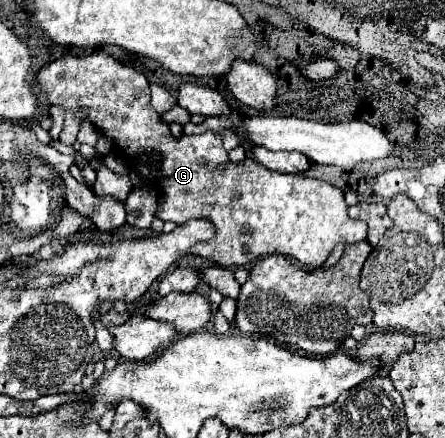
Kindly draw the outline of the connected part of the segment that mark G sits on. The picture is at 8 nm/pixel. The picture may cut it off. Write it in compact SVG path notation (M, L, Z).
M93 53L87 57L61 57L49 65L45 65L37 75L39 85L49 97L51 105L61 105L67 109L67 121L63 127L63 133L59 135L59 141L63 145L73 145L77 139L81 113L79 109L87 109L89 121L99 127L109 139L113 139L115 151L133 165L133 159L139 159L143 155L157 153L163 159L163 165L159 169L161 179L161 209L155 213L163 221L173 221L177 225L183 225L189 219L211 219L215 223L217 235L215 239L207 243L197 243L191 253L211 259L219 265L247 265L253 263L265 255L289 255L295 257L299 263L309 267L321 267L329 255L333 253L337 243L353 245L357 241L365 241L367 225L361 219L351 219L347 213L347 203L343 197L343 191L331 183L301 177L301 175L285 175L277 171L265 169L261 163L253 159L245 159L241 163L233 163L227 157L227 151L223 149L221 137L217 133L201 133L201 135L181 135L181 139L175 139L169 131L169 125L165 125L159 117L159 113L151 107L151 93L149 93L149 81L143 73L139 73L133 67L121 65L113 57L105 53Z

